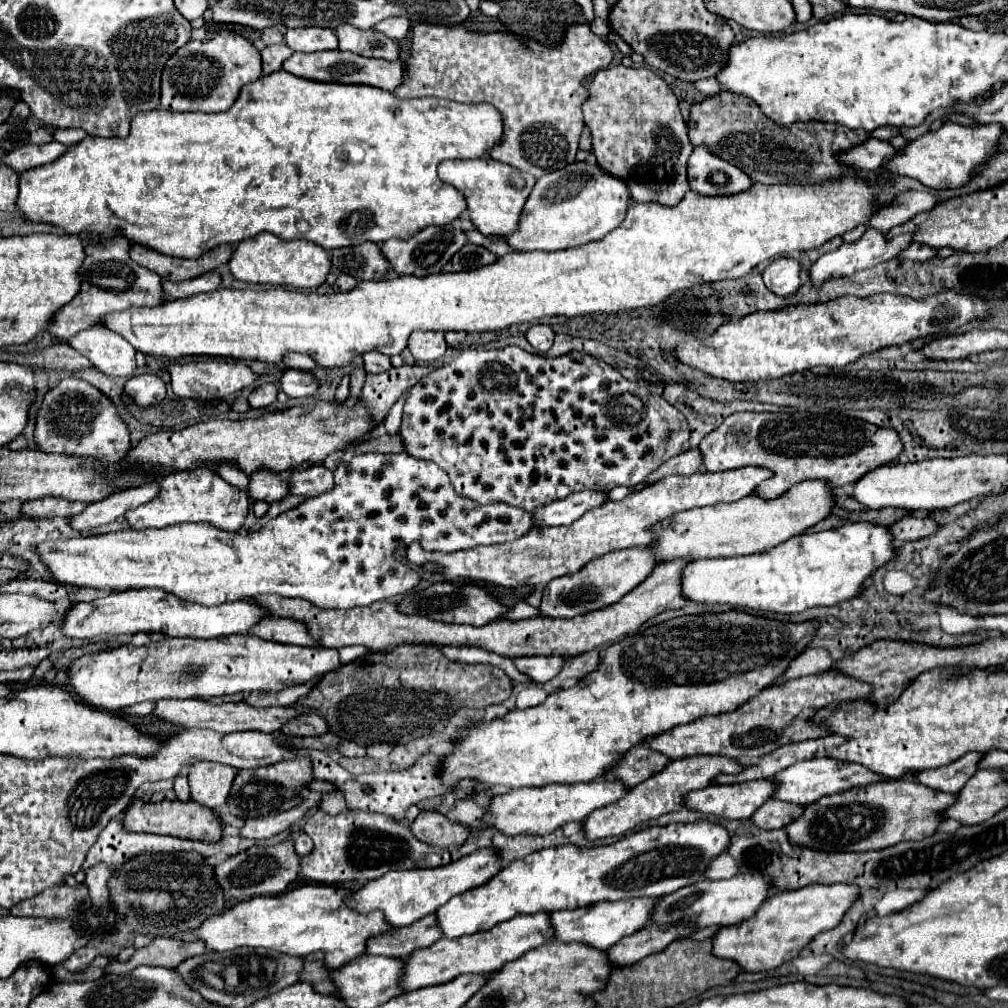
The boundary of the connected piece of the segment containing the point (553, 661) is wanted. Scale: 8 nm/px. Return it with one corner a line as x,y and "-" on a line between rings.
519,656
513,658
513,664
521,674
529,676
537,684
543,684
557,676
563,666
563,660
565,658
561,656

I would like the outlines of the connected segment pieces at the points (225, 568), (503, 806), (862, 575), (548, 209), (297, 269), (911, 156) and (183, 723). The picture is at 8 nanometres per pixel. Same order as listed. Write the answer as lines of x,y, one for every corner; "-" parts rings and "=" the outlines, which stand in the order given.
401,452
401,454
361,454
361,456
351,458
349,462
343,462
335,470
335,486
331,492
325,492
317,498
305,500
301,506
291,508
291,510
279,514
277,518
269,520
267,526
263,526
259,532
253,532
253,534
249,534
249,532
223,532
223,530
213,528
211,524
175,524
175,526
161,528
161,530
157,530
157,528
153,528
153,530
151,528
149,530
119,530
119,532
107,532
107,534
97,534
97,536
81,536
81,538
73,538
73,540
45,540
35,546
35,552
39,554
39,560
49,568
51,578
55,582
71,584
77,588
121,590
121,592
129,590
129,588
161,588
173,596
181,596
181,600
189,600
189,602
197,602
197,604
205,604
205,606
247,600
257,594
279,594
283,598
309,600
311,604
315,604
319,608
353,608
353,606
367,606
367,604
373,604
383,598
403,596
405,592
409,592
413,586
419,584
417,568
409,568
409,564
405,564
405,560
397,558
399,552
403,552
411,542
421,542
421,546
425,550
455,552
461,548
473,548
473,546
481,546
481,544
499,544
499,542
515,540
515,538
521,538
531,528
533,528
531,512
525,512
521,508
513,508
509,504
479,504
469,498
463,498
453,490
447,474
441,472
441,468
437,468
433,462
417,460
417,458
405,456
405,452
=
593,780
589,784
553,784
545,788
517,788
509,790
503,794
497,794
491,798
487,806
487,814
483,816
483,826
493,826
499,832
507,836
517,836
517,834
551,834
555,832
561,824
577,820
581,822
589,812
607,806
611,802
617,802
625,796
627,786
621,782
601,782
=
843,524
827,532
793,536
793,540
753,556
689,562
681,574
681,592
697,604
731,604
761,612
799,614
807,608
833,606
855,598
863,580
893,556
893,538
885,526
=
575,162
561,170
541,176
525,202
517,232
503,240
515,250
555,252
601,240
615,230
627,212
629,190
621,178
603,172
597,164
=
263,232
253,240
245,240
235,246
229,260
229,270
237,280
249,284
271,284
271,286
291,286
297,290
313,290
321,286
331,272
331,256
321,246
307,240
283,242
281,238
=
945,122
939,130
925,132
923,136
909,140
901,150
895,150
893,158
885,160
881,168
891,174
915,178
933,190
959,188
973,178
973,170
977,166
983,166
987,158
997,152
997,138
1001,136
1001,130
1003,128
999,124
963,126
957,122
=
157,700
155,708
151,712
159,720
167,720
181,728
209,728
221,734
231,732
245,732
245,730
259,730
259,732
279,732
279,728
299,716
295,708
253,708
245,702
227,702
227,704
209,704
207,700

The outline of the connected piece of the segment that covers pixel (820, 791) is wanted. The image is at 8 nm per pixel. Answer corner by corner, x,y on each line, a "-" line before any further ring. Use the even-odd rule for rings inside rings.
813,758
813,760
801,760
797,764
791,764
789,768
777,772
775,778
777,780
777,792
773,792
773,800
781,800
781,802
793,802
793,804
811,804
815,800
819,800
821,796
829,796
829,794
837,794
843,790
849,790
853,786
865,786
871,782
879,782
885,780
883,776
877,776
873,772
869,772
867,768
861,768
859,764
849,764
849,762
839,762
833,758

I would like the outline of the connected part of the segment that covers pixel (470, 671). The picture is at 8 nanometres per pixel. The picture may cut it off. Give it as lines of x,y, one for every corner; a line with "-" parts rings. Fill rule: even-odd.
395,648
391,652
369,652
367,656
341,666
337,672
325,674
307,696
299,700
299,706
317,710
329,724
329,732
341,740
349,740
361,746
371,744
399,744
411,742
431,732
445,728
447,720
459,708
485,708
501,704
511,694
511,680
503,670
487,664
463,664
447,660
437,648

